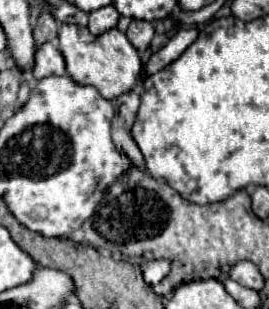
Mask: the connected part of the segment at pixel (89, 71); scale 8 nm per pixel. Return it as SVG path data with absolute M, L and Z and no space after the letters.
M59 27L59 51L65 57L69 77L79 85L93 85L103 99L117 99L123 93L131 93L141 85L141 59L137 49L129 43L125 33L117 27L101 35L91 35L87 27Z

